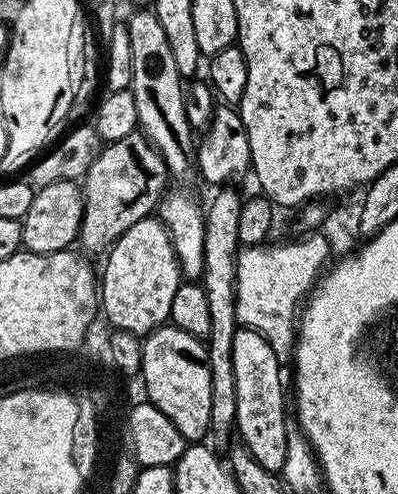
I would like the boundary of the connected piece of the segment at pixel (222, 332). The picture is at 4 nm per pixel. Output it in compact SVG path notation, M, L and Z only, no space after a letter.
M232 188L215 191L212 203L206 206L204 215L205 248L202 285L206 300L210 300L210 336L206 340L210 364L210 430L220 438L233 437L238 412L238 395L234 392L234 336L236 321L236 256L241 249L238 240L238 216L242 197Z

